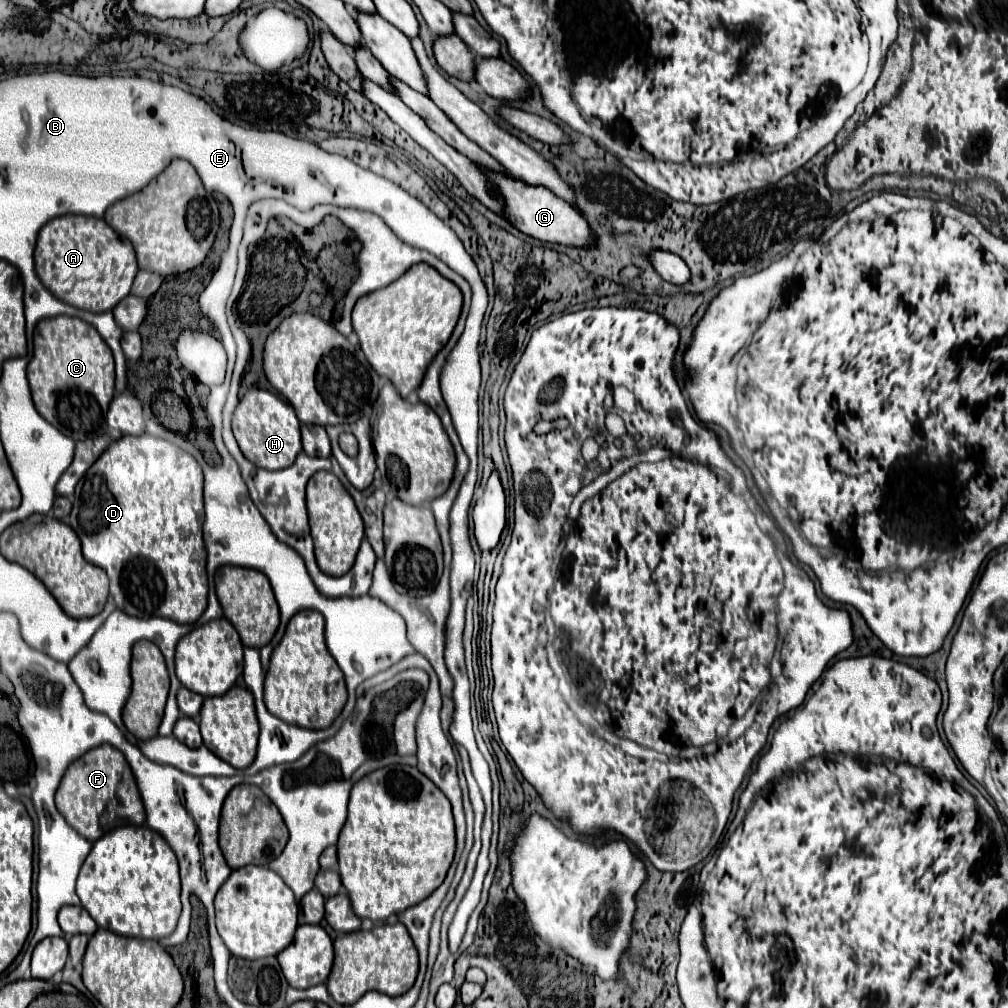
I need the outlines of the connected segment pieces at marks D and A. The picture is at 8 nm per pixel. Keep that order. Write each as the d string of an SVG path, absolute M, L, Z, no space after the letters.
M148 433L140 437L128 435L110 443L76 485L70 513L70 527L82 541L84 559L108 573L110 595L116 605L132 617L156 615L176 623L196 623L208 605L202 521L202 469L198 461L178 445Z
M64 215L48 221L36 243L36 273L42 279L42 283L56 295L60 301L74 305L84 311L92 313L104 313L112 311L132 289L132 281L138 273L138 263L136 263L136 253L134 247L128 239L120 239L118 233L108 227L104 219L98 217L84 217L84 215Z

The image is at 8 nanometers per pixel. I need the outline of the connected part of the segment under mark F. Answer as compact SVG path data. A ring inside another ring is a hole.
M112 745L94 747L82 755L80 761L74 761L68 767L56 791L56 807L66 821L90 843L98 841L112 827L142 825L146 821L146 811L134 773L126 757Z

